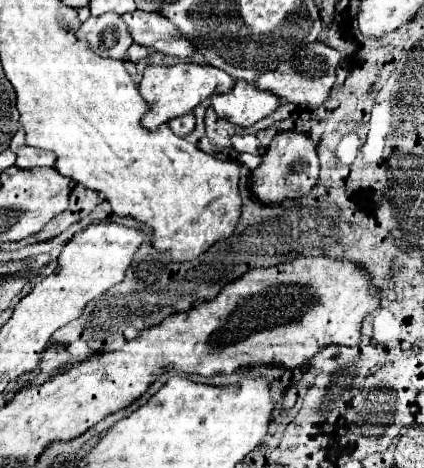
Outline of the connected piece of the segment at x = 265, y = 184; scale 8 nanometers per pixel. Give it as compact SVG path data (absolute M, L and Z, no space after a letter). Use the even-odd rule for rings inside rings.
M279 132L267 152L263 154L263 164L253 170L253 194L259 202L277 204L283 200L293 200L305 196L317 182L319 176L319 160L315 144L307 134L299 132Z

